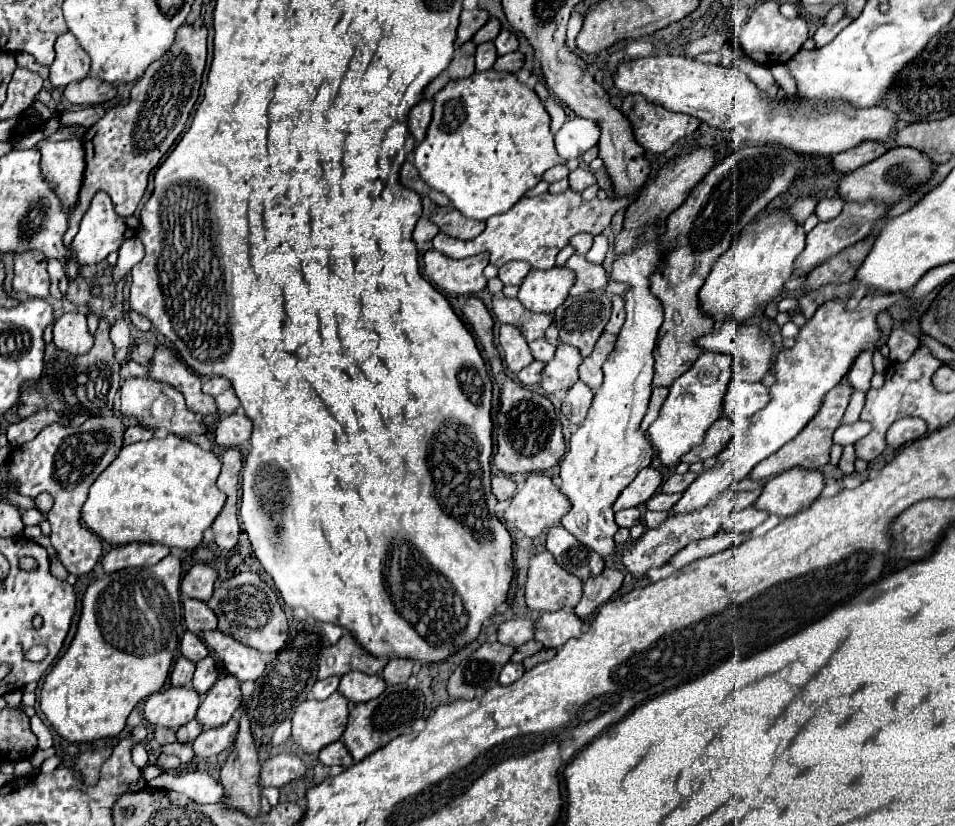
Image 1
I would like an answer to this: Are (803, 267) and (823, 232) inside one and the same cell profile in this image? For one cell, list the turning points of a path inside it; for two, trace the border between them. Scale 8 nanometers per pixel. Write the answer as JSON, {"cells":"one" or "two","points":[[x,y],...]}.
{"cells":"one","points":[[811,249]]}

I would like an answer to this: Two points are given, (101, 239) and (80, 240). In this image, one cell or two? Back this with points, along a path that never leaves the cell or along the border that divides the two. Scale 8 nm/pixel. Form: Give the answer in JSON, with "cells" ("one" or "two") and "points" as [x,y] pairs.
{"cells":"one","points":[[90,238]]}

